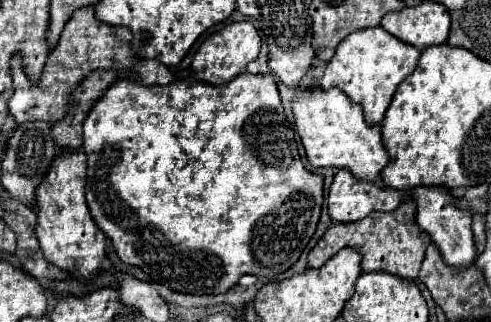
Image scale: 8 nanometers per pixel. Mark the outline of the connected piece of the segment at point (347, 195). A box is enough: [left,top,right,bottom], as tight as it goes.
[328,169,404,223]

